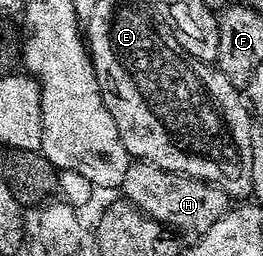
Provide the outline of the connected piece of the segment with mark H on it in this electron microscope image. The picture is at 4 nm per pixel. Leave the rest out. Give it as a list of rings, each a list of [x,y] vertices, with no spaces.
[[[132,161],[125,172],[121,193],[126,201],[139,207],[144,214],[180,235],[204,234],[209,228],[213,228],[213,224],[217,224],[217,220],[221,220],[221,216],[229,209],[228,196],[221,188],[172,170],[166,170],[152,162]]]

